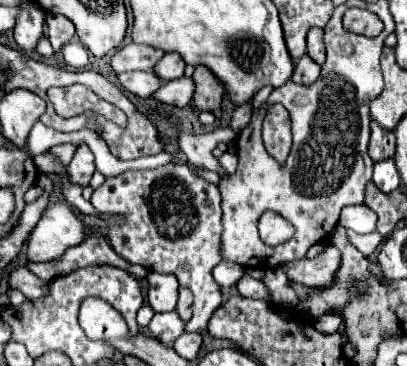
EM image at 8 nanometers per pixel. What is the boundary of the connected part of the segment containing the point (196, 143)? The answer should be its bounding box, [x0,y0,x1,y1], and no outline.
[180,129,236,177]

